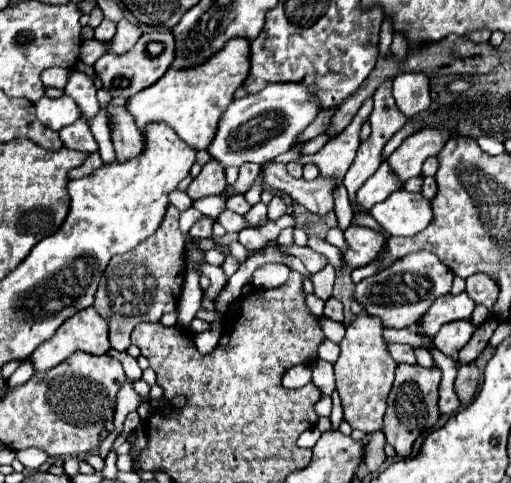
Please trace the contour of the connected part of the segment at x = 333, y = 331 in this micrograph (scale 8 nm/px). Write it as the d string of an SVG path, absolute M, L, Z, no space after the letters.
M319 318L319 324L321 324L325 336L327 336L331 342L339 344L339 342L343 340L343 336L345 336L345 326L343 326L343 324L333 322L333 320L329 320L329 318Z

